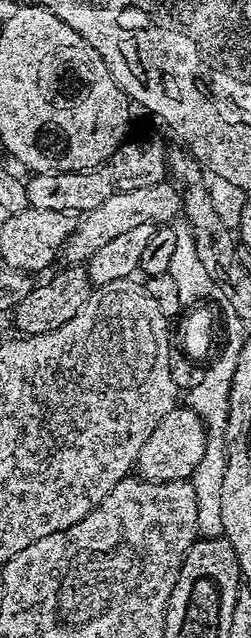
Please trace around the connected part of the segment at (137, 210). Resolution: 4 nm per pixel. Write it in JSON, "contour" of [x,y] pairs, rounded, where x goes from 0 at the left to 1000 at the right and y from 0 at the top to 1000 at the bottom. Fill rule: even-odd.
{"contour":[[[685,285],[622,287],[586,296],[454,298],[450,306],[426,309],[426,315],[410,315],[410,321],[394,321],[394,328],[335,332],[327,343],[339,345],[327,350],[319,345],[295,354],[251,389],[251,406],[255,400],[263,406],[255,411],[275,415],[335,414],[378,395],[410,390],[410,384],[426,384],[426,378],[474,371],[474,365],[506,365],[506,359],[538,359],[538,353],[570,350],[657,353],[701,345],[721,335],[721,306]]]}

